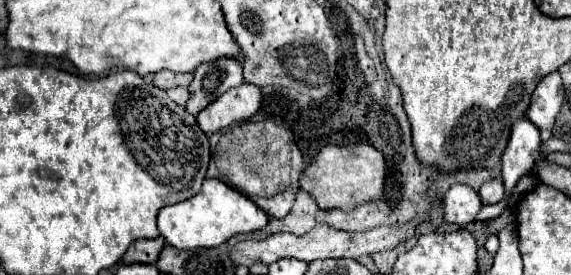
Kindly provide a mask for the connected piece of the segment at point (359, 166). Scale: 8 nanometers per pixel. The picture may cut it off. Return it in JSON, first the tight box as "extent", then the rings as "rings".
{"extent":[300,143,388,213],"rings":[[[356,143],[350,147],[326,145],[310,167],[300,177],[300,189],[304,189],[320,209],[344,209],[350,213],[356,205],[368,201],[384,201],[384,183],[388,171],[386,161],[378,149],[368,143]]]}

